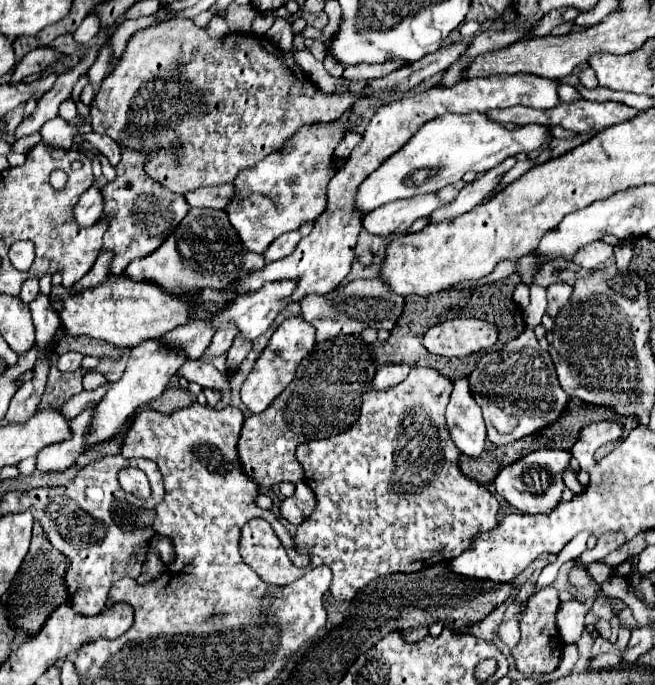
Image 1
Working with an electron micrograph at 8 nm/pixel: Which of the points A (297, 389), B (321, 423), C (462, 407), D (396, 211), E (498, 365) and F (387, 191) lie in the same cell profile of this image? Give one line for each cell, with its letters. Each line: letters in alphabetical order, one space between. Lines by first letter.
A B
C
D
E
F

